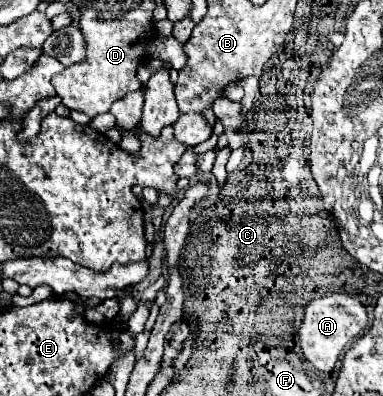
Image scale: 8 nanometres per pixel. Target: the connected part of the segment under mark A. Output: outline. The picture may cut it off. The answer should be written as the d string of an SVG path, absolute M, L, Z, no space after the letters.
M323 294L305 306L303 324L299 328L299 340L303 344L305 358L321 372L331 372L341 356L367 328L367 310L351 294Z

